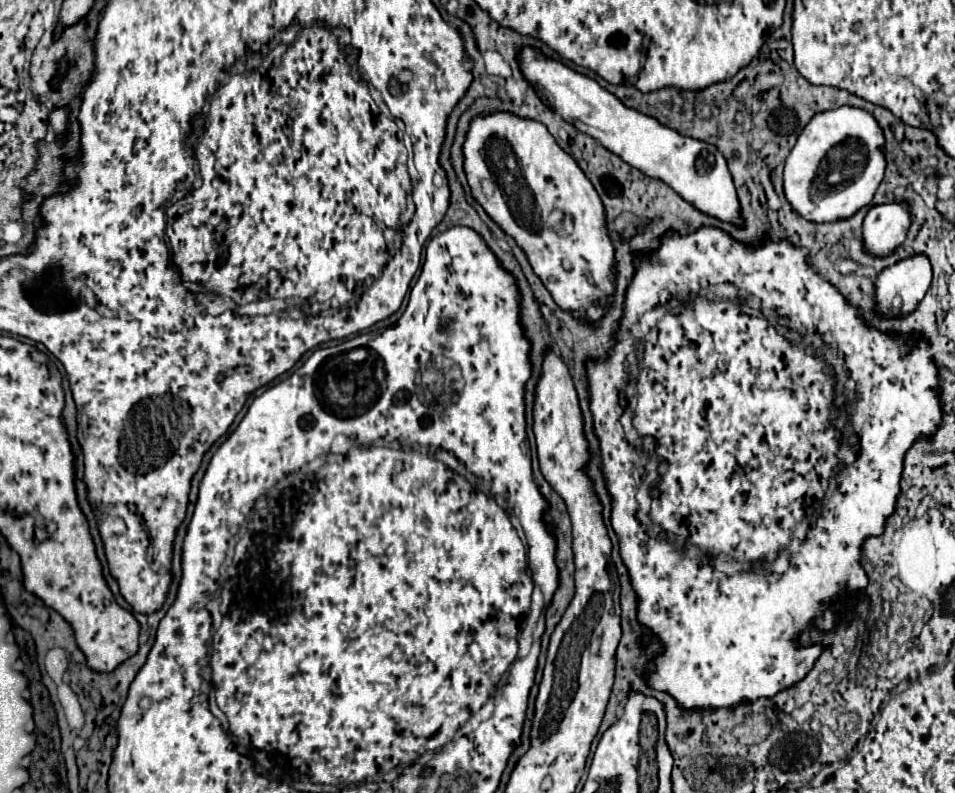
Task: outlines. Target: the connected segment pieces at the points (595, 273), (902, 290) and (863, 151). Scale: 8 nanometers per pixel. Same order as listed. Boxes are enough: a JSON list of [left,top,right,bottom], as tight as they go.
[[464,111,614,319],[876,253,932,315],[784,105,886,223]]

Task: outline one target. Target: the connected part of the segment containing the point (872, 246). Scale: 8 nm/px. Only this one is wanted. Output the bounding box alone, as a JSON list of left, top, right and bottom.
[864,201,910,257]

